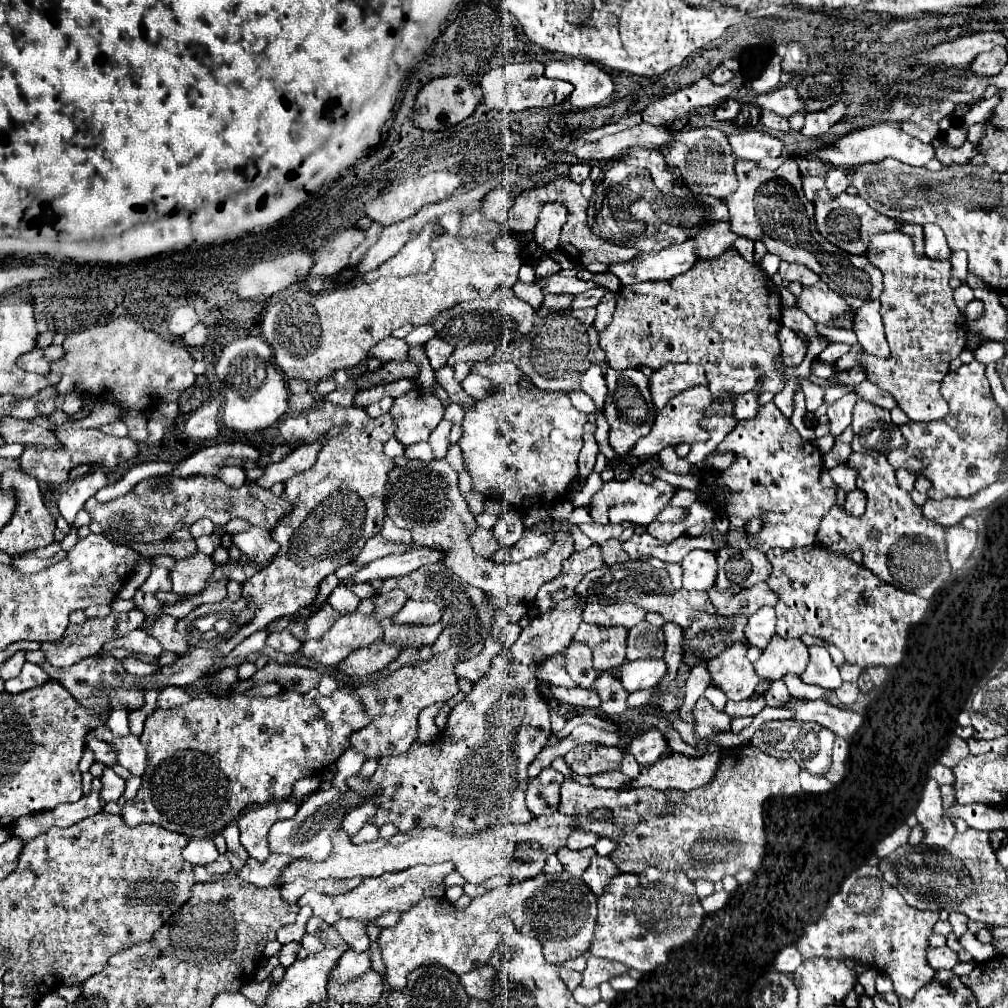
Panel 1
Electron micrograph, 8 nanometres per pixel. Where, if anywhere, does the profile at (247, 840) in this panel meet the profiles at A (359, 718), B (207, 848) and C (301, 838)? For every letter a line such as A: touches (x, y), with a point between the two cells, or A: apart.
A: touches (260, 805)
B: apart
C: touches (273, 824)

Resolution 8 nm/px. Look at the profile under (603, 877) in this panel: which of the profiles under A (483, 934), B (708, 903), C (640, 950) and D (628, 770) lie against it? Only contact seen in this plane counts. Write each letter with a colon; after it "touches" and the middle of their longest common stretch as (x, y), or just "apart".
A: touches (589, 887)
B: apart
C: touches (609, 883)
D: apart

